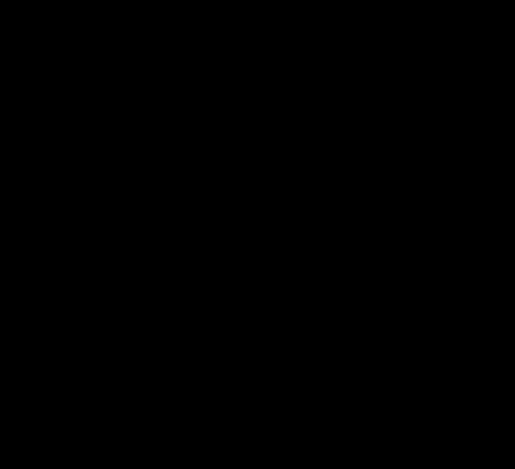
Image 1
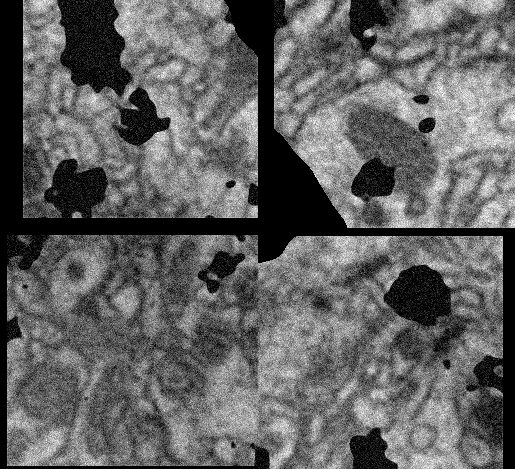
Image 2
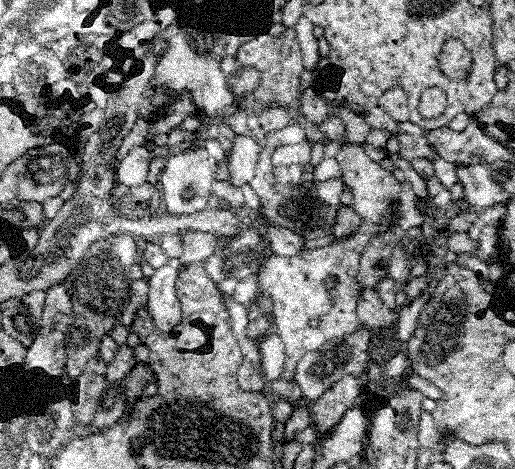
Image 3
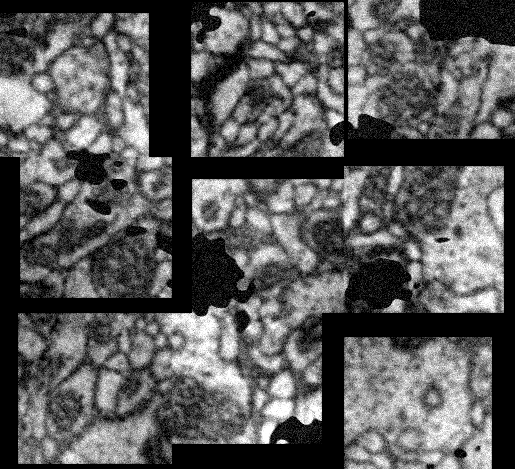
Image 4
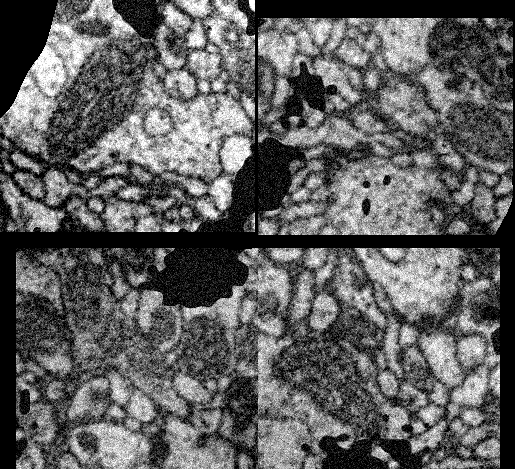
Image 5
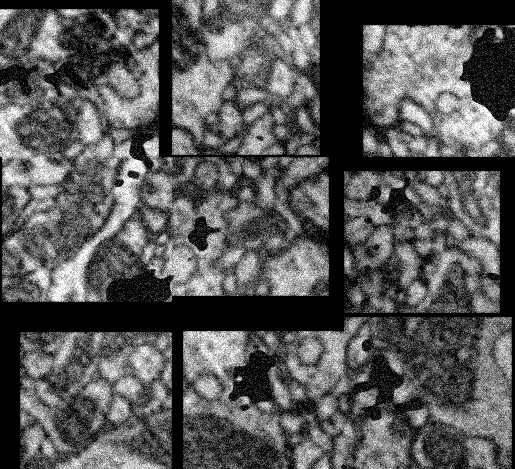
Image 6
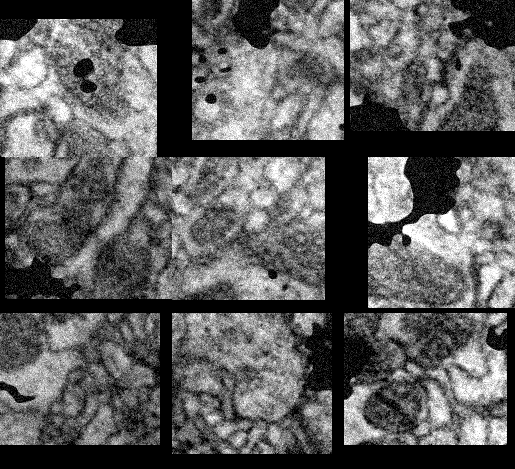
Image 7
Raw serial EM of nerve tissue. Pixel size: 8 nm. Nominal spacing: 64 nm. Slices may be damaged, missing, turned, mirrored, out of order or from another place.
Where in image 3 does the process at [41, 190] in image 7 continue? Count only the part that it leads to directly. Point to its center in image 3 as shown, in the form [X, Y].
[50, 208]

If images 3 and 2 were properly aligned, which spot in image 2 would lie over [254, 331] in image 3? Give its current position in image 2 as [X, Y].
[450, 48]

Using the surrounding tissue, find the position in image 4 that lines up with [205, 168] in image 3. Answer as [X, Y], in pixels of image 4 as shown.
[225, 190]

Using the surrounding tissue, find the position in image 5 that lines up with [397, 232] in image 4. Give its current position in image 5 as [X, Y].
[306, 326]

